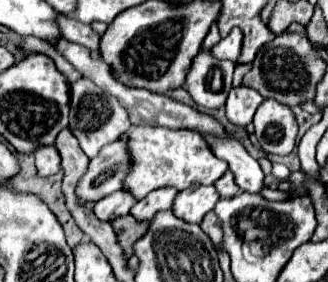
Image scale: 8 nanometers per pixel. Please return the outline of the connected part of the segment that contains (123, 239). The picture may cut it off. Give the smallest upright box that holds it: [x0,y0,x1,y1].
[112,215,148,257]

